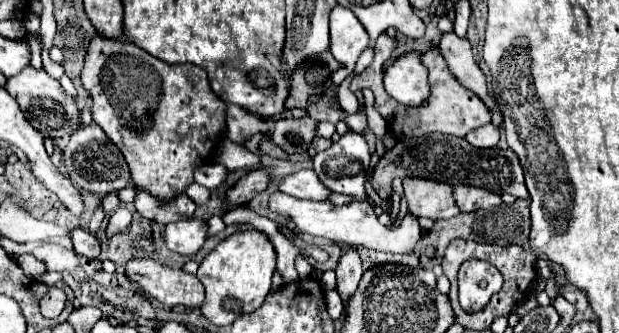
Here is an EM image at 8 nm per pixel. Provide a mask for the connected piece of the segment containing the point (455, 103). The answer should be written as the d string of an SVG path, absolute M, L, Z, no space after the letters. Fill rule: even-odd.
M382 33L382 37L378 37L376 45L374 45L374 61L358 75L352 79L350 83L350 91L352 93L358 93L362 89L370 89L374 93L374 109L386 119L388 123L388 131L400 141L404 139L410 139L410 137L422 137L422 135L428 135L428 133L444 133L444 135L454 135L454 137L466 137L472 129L476 127L482 127L486 123L490 123L490 109L484 105L484 101L474 95L472 91L464 89L456 79L454 75L450 73L450 69L446 67L446 61L442 59L440 51L434 47L426 53L420 55L420 61L422 65L428 69L428 81L430 81L430 97L428 97L428 105L426 107L406 107L406 105L400 105L398 101L394 101L384 85L382 85L382 77L384 77L384 65L388 63L388 59L392 57L396 49L396 37L388 37L386 33Z

